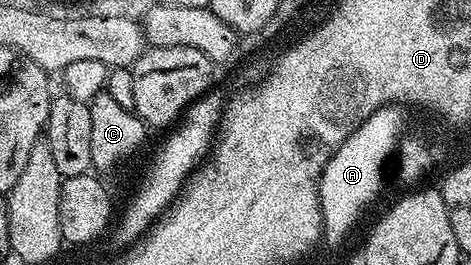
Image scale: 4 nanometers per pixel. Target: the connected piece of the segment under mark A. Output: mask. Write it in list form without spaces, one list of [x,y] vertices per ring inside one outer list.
[[[396,105],[380,107],[370,117],[366,117],[366,121],[330,157],[330,161],[324,167],[324,172],[320,174],[320,208],[324,222],[322,235],[351,236],[354,231],[352,226],[359,221],[364,206],[379,193],[380,186],[384,183],[384,170],[388,167],[388,158],[391,160],[397,154],[402,143],[400,126],[403,125],[404,119],[400,116],[400,111],[401,108]]]

